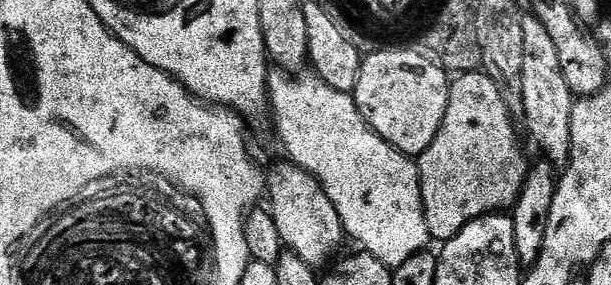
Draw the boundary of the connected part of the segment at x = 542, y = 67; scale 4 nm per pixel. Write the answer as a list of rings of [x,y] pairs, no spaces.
[[[532,16],[522,17],[521,28],[523,70],[520,113],[525,114],[525,126],[529,129],[534,144],[550,158],[546,159],[553,164],[564,164],[568,162],[571,152],[571,112],[575,95],[563,80],[563,68],[559,68],[559,54],[540,20]]]

